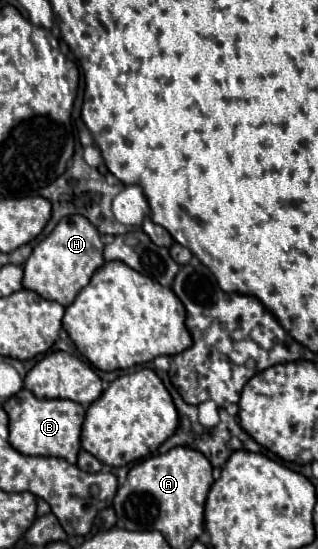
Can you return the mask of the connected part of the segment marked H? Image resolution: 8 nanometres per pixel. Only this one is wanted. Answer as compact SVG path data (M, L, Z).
M71 215L59 221L55 231L47 235L31 253L31 257L25 261L23 271L23 287L29 291L35 291L43 299L57 301L63 307L71 305L77 297L77 293L91 281L93 273L105 263L103 261L103 239L99 231L83 215Z

